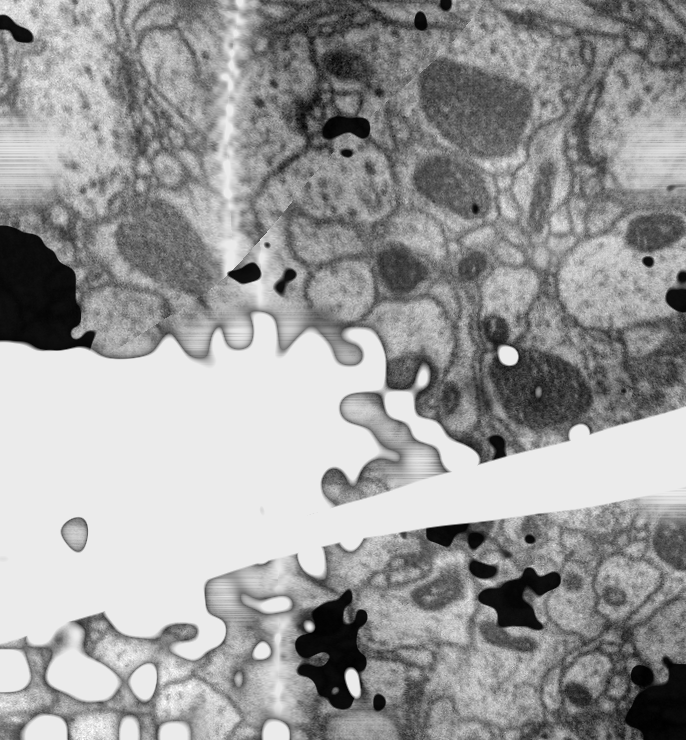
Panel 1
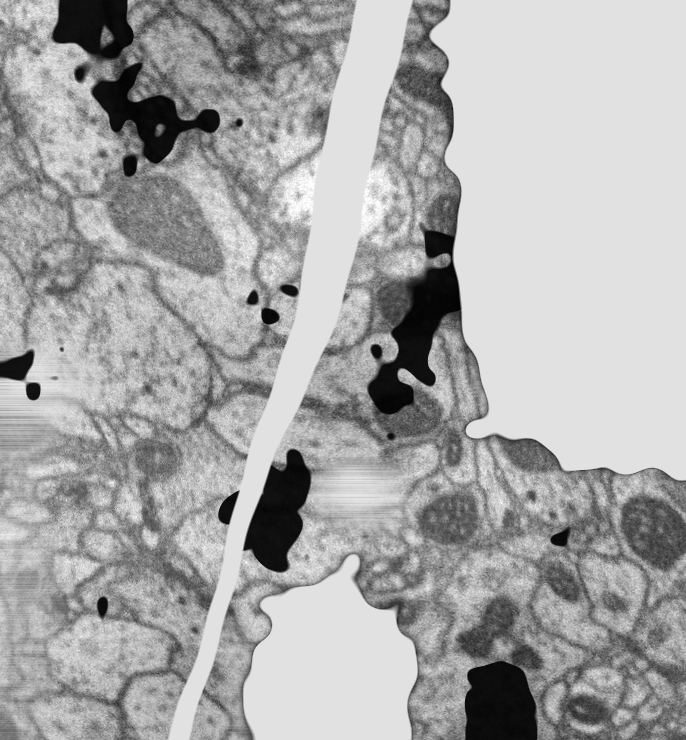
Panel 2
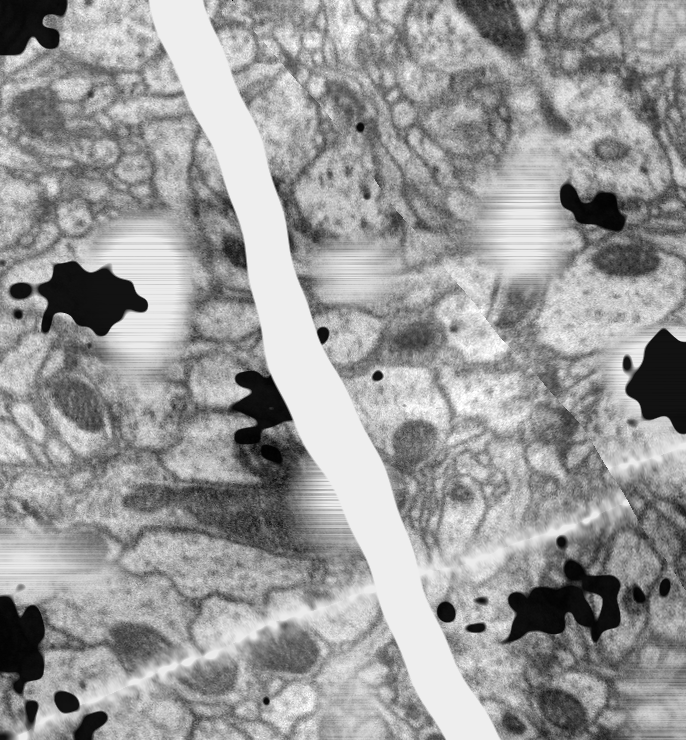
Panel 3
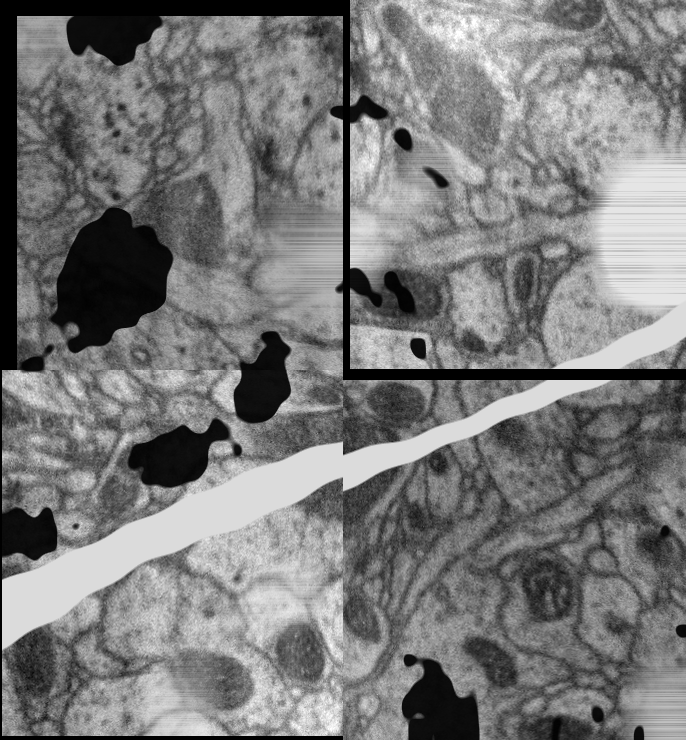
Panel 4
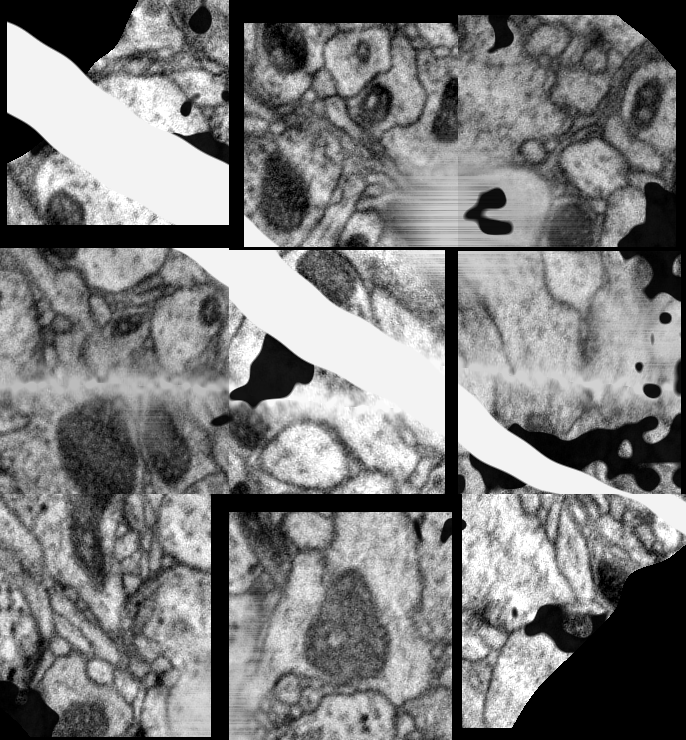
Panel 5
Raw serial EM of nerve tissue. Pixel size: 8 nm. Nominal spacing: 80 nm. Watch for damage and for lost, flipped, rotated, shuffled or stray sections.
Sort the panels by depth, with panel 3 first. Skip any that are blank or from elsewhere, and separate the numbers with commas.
3, 4, 5, 2, 1

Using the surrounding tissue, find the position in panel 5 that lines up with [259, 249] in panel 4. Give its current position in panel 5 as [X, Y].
[313, 566]

